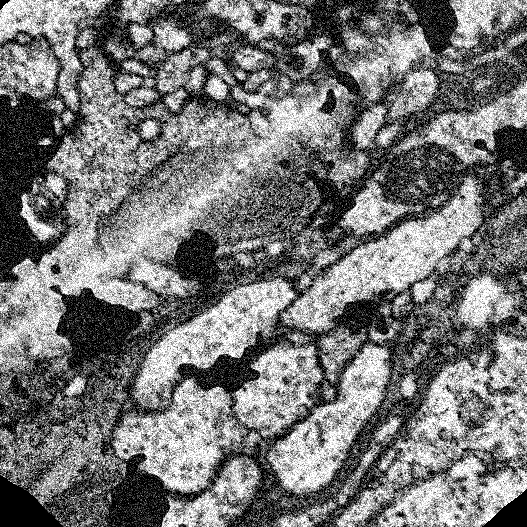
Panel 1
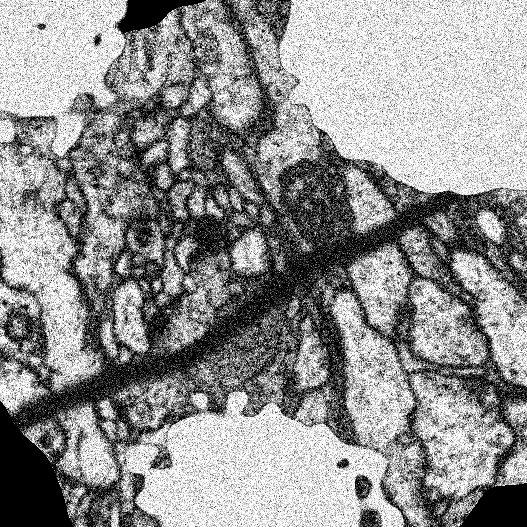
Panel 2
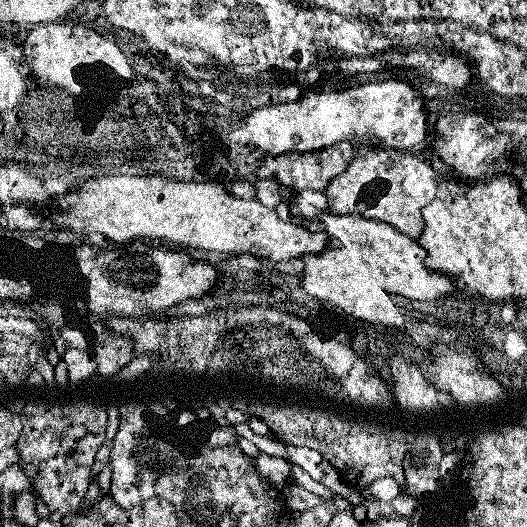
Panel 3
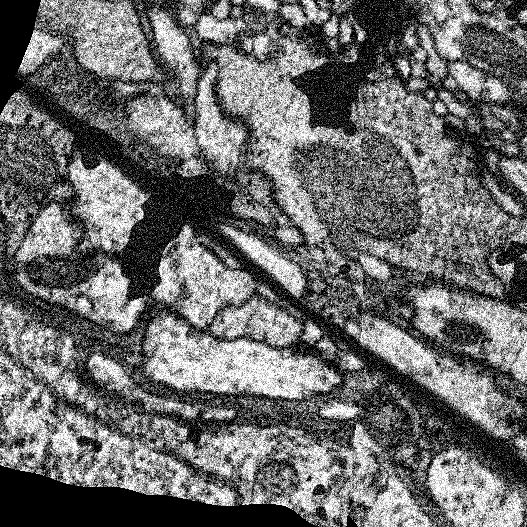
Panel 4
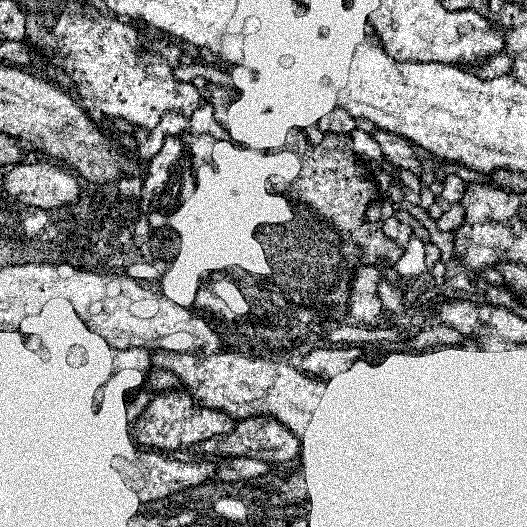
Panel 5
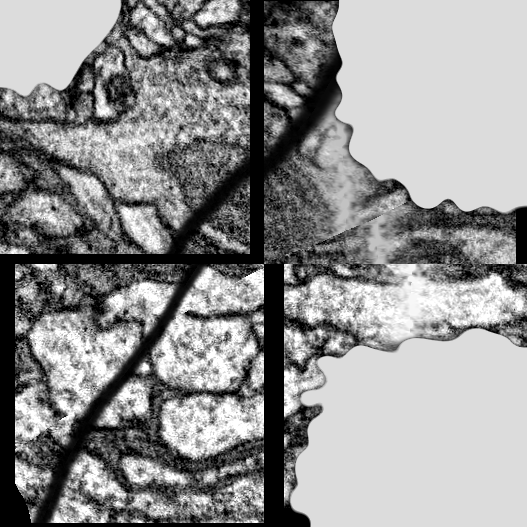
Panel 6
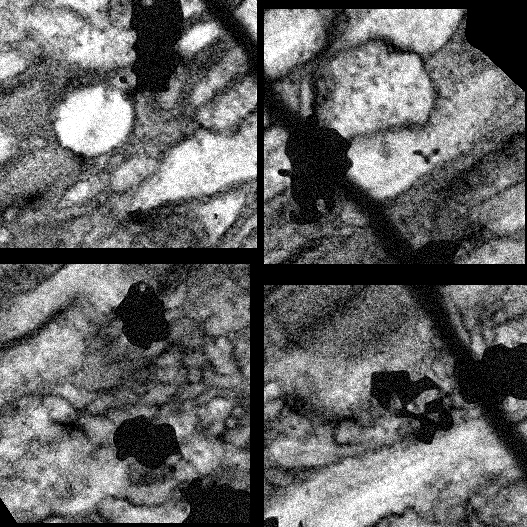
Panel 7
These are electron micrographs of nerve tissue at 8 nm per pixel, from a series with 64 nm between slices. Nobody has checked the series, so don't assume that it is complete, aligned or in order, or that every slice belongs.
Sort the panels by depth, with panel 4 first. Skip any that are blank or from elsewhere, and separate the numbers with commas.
4, 3, 6, 1, 2, 7, 5

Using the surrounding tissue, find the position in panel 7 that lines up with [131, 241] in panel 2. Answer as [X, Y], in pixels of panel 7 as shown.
[214, 433]

